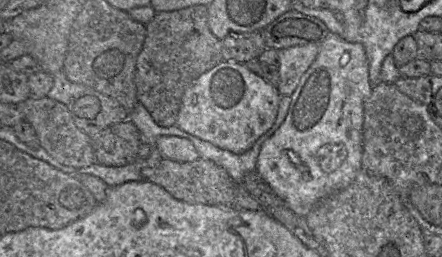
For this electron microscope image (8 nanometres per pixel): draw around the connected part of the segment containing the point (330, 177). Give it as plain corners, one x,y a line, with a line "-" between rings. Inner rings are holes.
329,33
319,45
317,57
302,75
291,95
284,122
264,142
256,164
258,174
296,214
306,217
322,199
350,185
362,170
364,104
369,99
372,88
364,46

